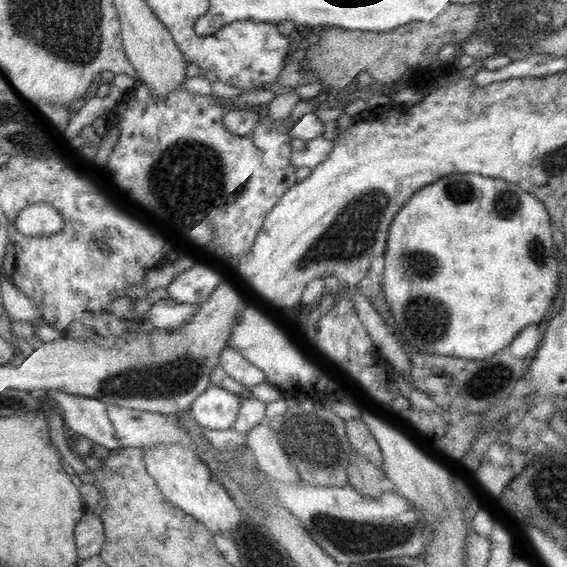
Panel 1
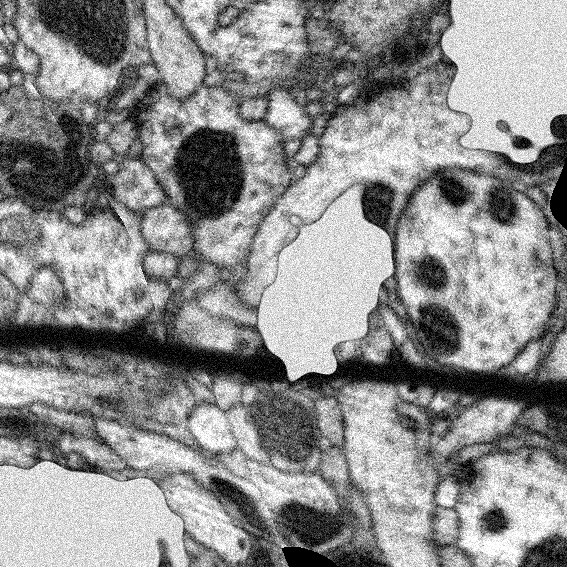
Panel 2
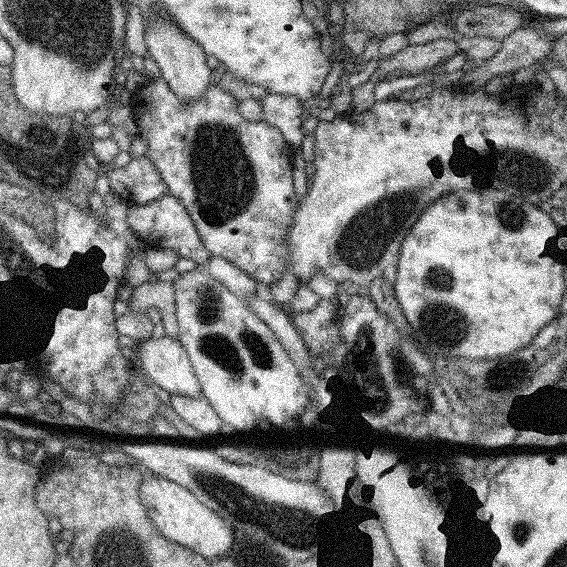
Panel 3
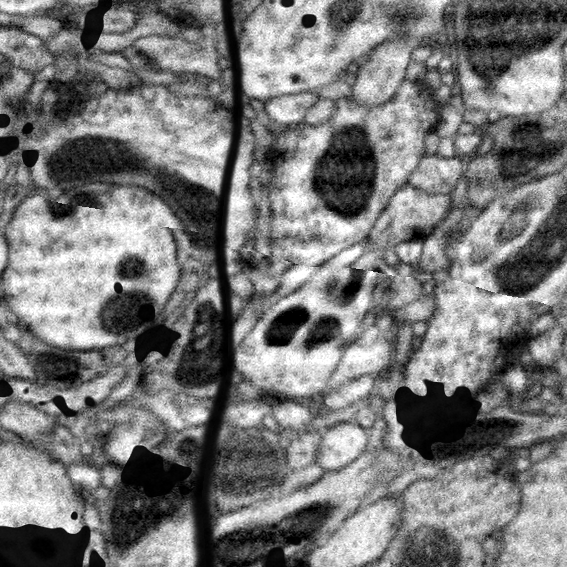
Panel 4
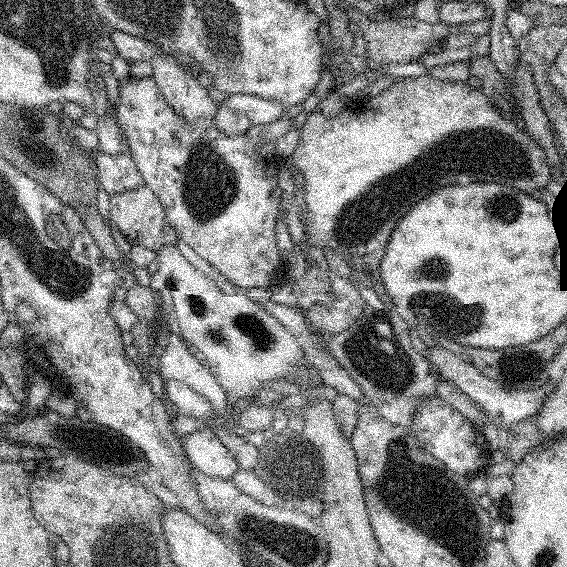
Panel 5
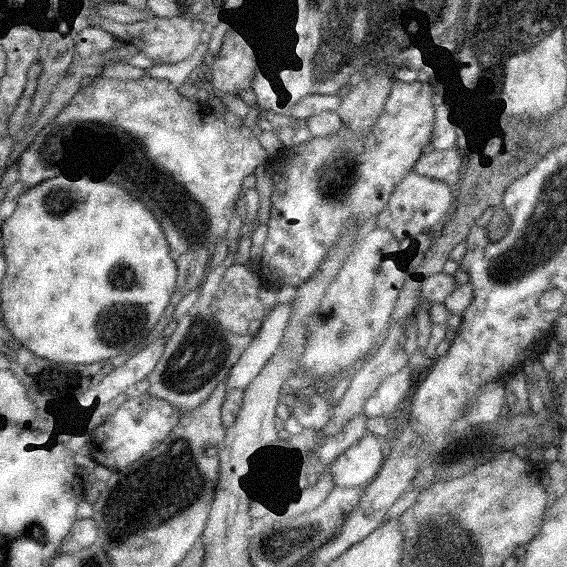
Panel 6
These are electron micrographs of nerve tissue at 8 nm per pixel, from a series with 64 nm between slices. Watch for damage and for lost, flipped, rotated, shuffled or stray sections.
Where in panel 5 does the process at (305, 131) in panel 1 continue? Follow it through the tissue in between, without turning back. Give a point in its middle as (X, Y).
(259, 110)

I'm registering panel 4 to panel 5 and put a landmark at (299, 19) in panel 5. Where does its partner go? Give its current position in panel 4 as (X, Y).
(261, 23)

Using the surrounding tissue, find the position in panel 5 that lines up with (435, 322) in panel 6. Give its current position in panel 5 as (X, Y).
(137, 332)

